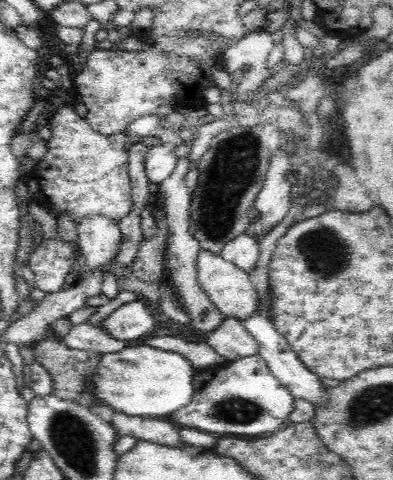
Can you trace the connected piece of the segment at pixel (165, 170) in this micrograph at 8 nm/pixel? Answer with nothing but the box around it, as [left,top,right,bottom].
[145,143,179,187]

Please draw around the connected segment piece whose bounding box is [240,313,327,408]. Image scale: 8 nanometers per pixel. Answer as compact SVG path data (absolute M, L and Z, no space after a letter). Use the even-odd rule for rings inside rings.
M265 314L252 315L240 322L245 330L256 338L259 356L268 364L272 375L292 393L293 397L308 400L314 404L314 408L327 405L327 394L323 390L326 386L322 385L320 377L310 372L298 359L296 352L292 350L284 336L276 331L273 322L268 320Z

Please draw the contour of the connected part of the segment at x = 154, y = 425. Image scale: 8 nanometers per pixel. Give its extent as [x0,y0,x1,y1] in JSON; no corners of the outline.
[111,410,184,446]

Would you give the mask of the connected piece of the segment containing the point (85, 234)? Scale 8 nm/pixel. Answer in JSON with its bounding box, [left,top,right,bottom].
[77,215,121,284]

